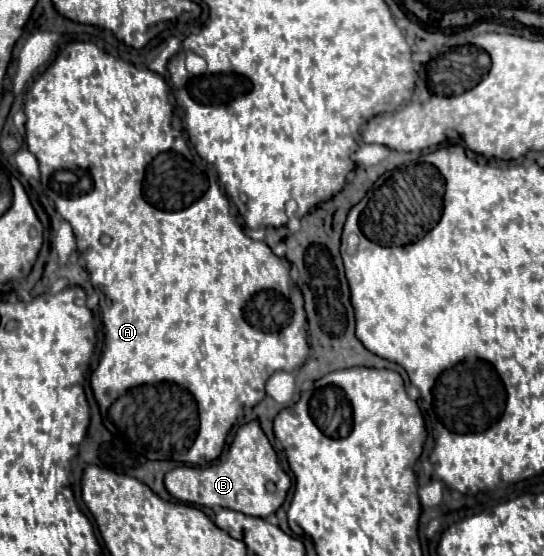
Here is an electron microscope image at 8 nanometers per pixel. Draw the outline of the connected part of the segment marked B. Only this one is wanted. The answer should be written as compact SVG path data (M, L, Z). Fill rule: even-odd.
M251 420L237 430L229 446L229 454L223 462L209 464L209 468L179 466L165 474L165 486L171 496L185 504L209 508L221 506L237 512L247 512L247 516L267 518L283 504L291 486L291 478L281 468L277 454L269 444L269 438L261 430L259 420Z

